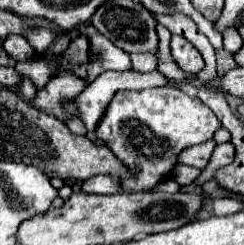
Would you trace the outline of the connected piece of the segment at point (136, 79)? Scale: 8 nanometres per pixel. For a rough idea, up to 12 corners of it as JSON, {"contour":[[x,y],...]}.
{"contour":[[153,72],[99,74],[77,98],[79,118],[95,132],[117,90],[165,86]]}

